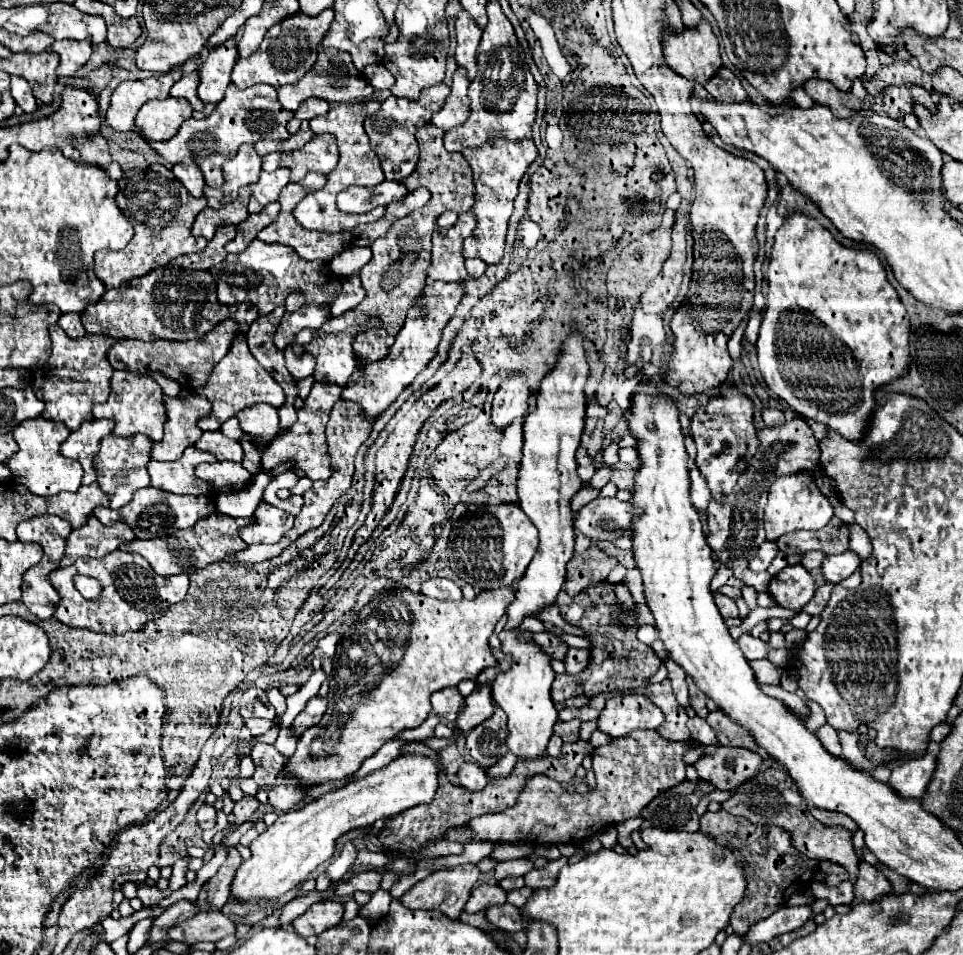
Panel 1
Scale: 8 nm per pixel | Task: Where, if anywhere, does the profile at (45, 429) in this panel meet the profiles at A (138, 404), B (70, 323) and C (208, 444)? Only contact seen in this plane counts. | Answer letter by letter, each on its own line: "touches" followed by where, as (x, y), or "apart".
A: apart
B: apart
C: apart

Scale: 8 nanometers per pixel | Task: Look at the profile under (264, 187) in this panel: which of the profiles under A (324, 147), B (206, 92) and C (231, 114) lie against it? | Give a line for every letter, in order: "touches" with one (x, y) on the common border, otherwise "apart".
A: touches (288, 169)
B: apart
C: apart

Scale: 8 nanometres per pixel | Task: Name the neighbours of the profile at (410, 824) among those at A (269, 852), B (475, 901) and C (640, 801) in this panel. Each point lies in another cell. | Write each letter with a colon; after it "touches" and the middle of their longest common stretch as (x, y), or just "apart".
A: touches (436, 788)
B: apart
C: touches (519, 795)

